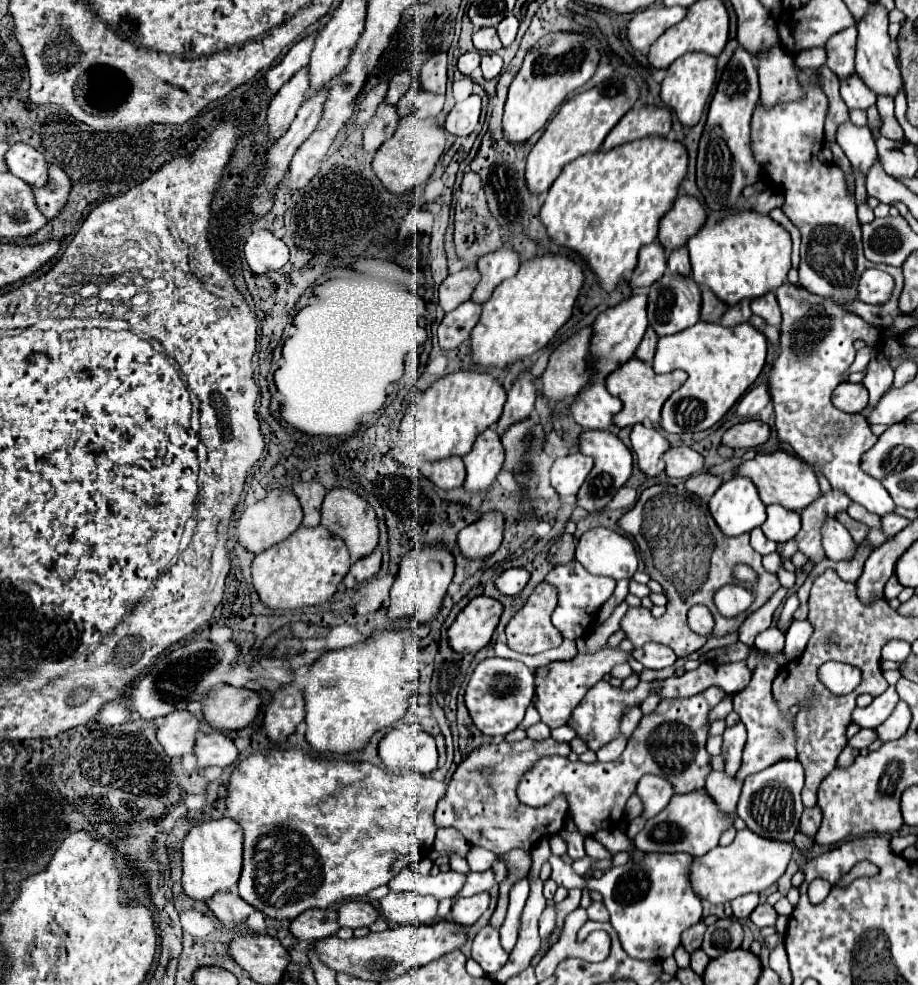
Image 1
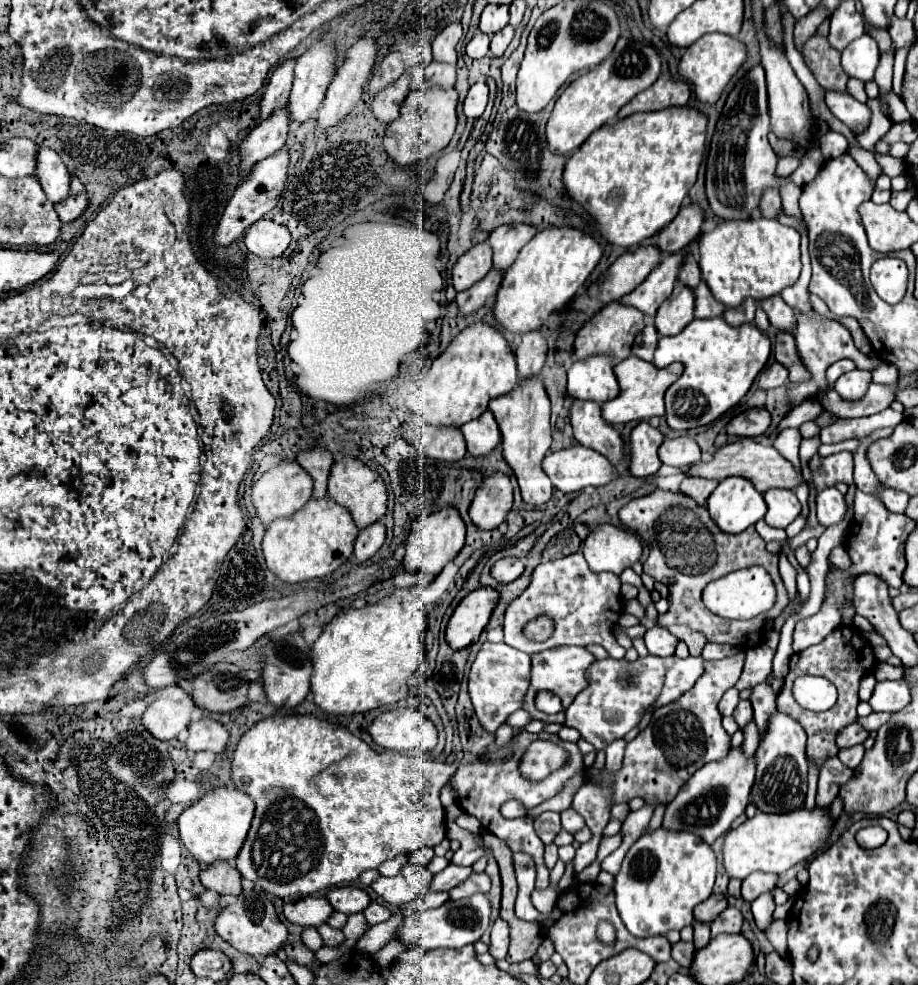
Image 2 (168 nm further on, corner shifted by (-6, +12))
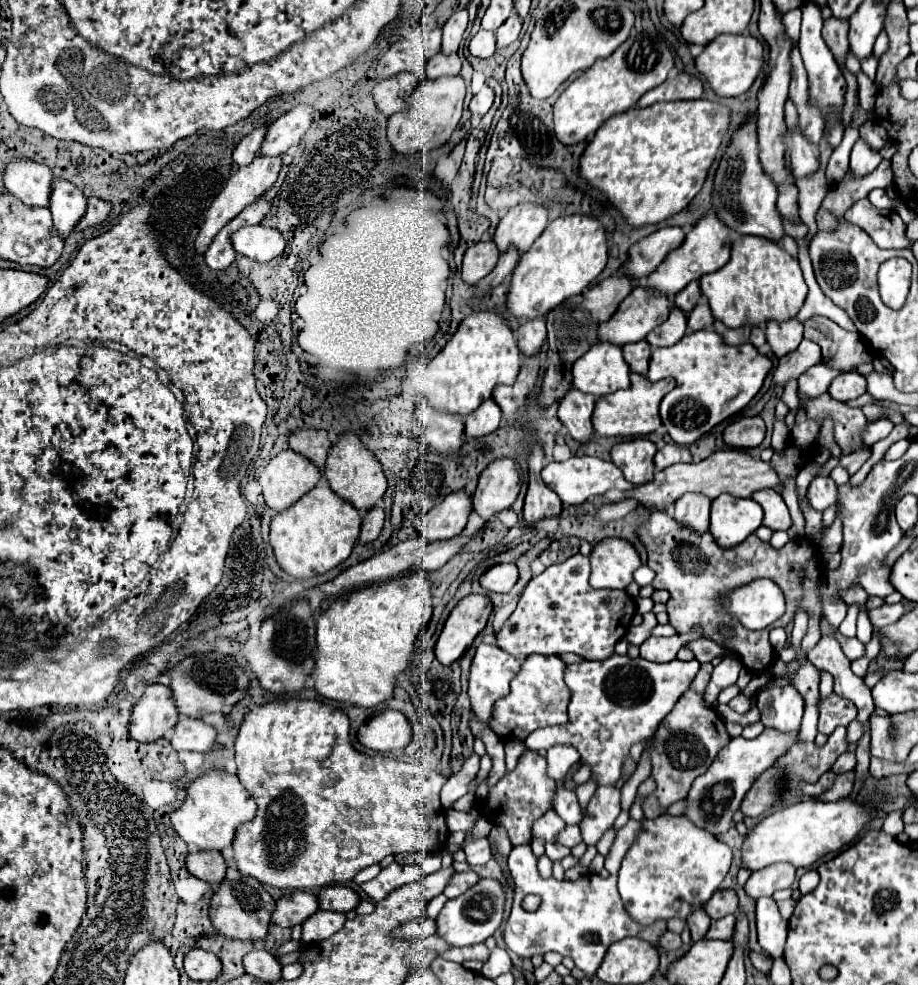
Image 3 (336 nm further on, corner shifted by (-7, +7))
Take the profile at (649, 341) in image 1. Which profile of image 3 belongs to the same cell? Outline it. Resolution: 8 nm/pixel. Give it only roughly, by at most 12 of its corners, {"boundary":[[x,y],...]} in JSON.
{"boundary":[[647,340],[623,346],[633,372],[647,374],[651,346]]}

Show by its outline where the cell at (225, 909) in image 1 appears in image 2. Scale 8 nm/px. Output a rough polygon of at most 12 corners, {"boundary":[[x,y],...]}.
{"boundary":[[228,861],[200,869],[204,887],[240,895],[238,869]]}

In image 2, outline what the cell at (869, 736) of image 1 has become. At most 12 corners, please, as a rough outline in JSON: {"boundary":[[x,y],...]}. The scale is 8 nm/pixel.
{"boundary":[[858,723],[838,731],[838,749],[864,743],[868,731]]}

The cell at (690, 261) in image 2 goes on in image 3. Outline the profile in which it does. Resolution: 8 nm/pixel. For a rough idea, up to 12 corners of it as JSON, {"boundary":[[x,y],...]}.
{"boundary":[[689,282],[677,296],[675,304],[691,312],[701,300],[699,282]]}

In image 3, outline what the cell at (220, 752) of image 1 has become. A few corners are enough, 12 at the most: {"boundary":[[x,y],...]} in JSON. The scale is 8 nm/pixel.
{"boundary":[[181,716],[171,744],[177,752],[207,754],[217,732],[203,720]]}

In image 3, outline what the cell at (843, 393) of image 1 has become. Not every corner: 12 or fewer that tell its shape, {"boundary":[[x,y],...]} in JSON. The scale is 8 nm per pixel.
{"boundary":[[845,372],[829,386],[839,402],[855,400],[867,392],[867,380]]}

